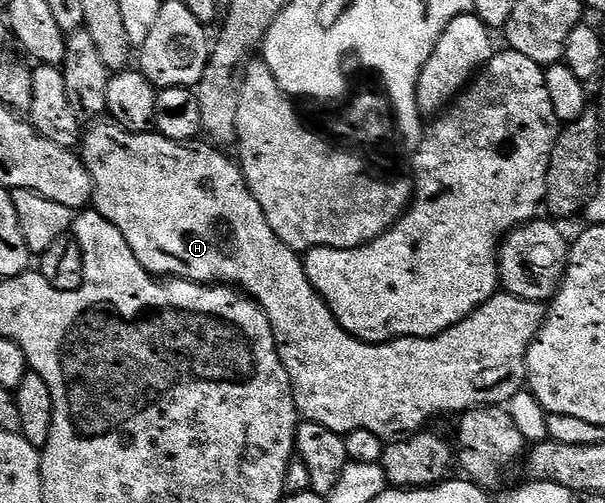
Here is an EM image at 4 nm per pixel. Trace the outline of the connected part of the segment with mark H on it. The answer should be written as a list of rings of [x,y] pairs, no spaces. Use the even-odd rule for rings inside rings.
[[[115,123],[100,125],[83,134],[82,156],[87,165],[92,182],[94,183],[94,209],[102,214],[110,223],[122,231],[126,243],[130,243],[130,251],[146,267],[146,271],[157,279],[175,279],[177,281],[193,281],[199,285],[227,285],[238,287],[239,292],[249,296],[261,309],[264,310],[266,319],[272,324],[272,330],[276,336],[276,346],[280,352],[282,363],[290,375],[292,390],[296,396],[296,412],[305,421],[322,423],[322,427],[330,427],[330,431],[347,435],[354,431],[370,431],[383,439],[399,439],[410,433],[419,433],[425,428],[427,421],[440,417],[443,413],[459,415],[467,409],[480,409],[484,405],[507,406],[514,399],[514,395],[525,392],[528,379],[528,352],[538,335],[538,331],[544,325],[546,309],[541,302],[527,301],[521,297],[515,297],[503,291],[497,292],[486,304],[475,309],[469,317],[462,319],[454,327],[442,331],[437,337],[399,337],[397,341],[390,341],[378,345],[371,345],[369,341],[360,341],[352,337],[338,323],[338,319],[330,311],[330,307],[320,297],[320,292],[310,283],[310,279],[304,274],[304,263],[301,254],[295,249],[286,247],[274,235],[262,207],[254,199],[250,187],[244,178],[244,172],[235,160],[227,157],[227,152],[221,151],[211,143],[181,143],[171,141],[155,131],[150,133],[131,133]]]

